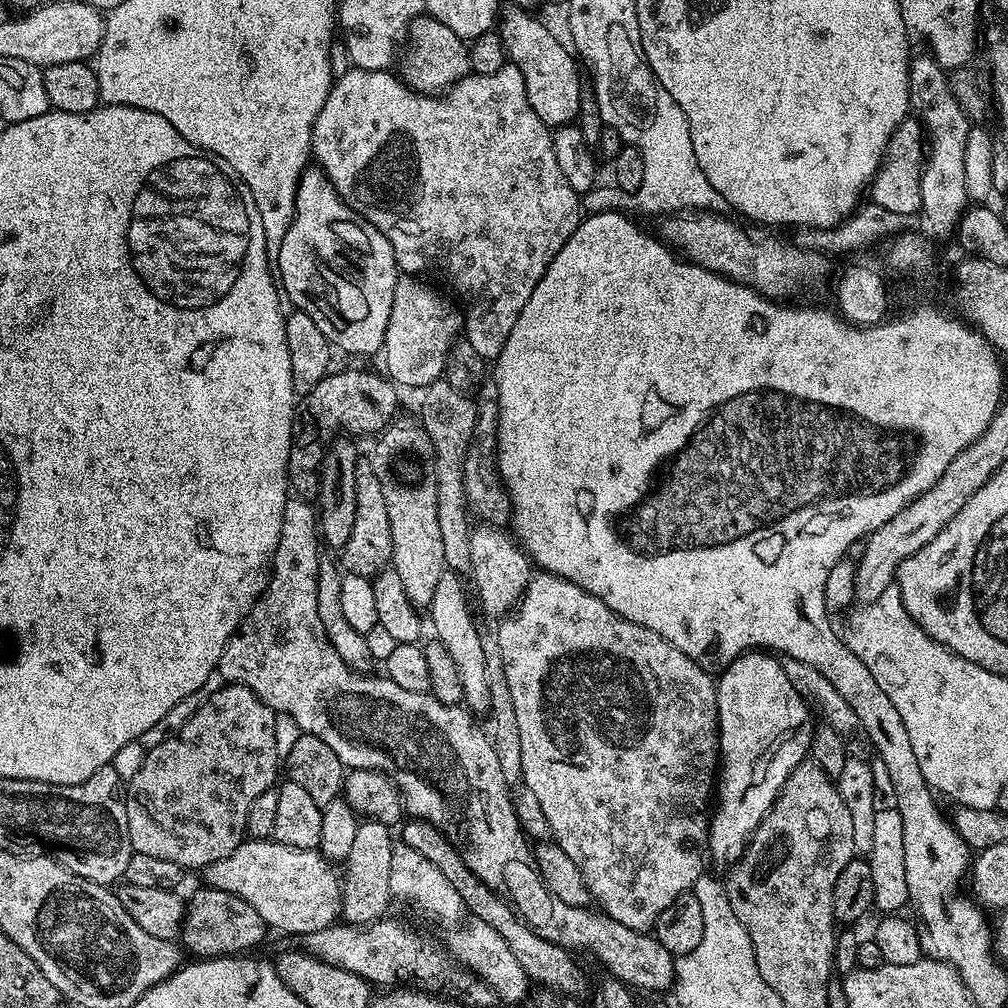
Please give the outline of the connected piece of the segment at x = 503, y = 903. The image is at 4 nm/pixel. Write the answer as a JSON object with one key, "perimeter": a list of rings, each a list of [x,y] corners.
{"perimeter":[[[415,818],[409,819],[407,822],[408,825],[406,825],[407,823],[403,825],[403,828],[405,827],[404,836],[402,836],[403,843],[418,850],[418,854],[422,854],[422,858],[428,858],[430,862],[434,862],[434,866],[438,866],[438,870],[442,870],[442,874],[446,874],[446,879],[454,885],[454,890],[458,890],[458,894],[462,894],[465,909],[475,919],[486,922],[486,926],[490,926],[502,936],[506,946],[510,946],[514,958],[518,958],[522,970],[526,970],[529,981],[536,983],[537,980],[538,983],[544,984],[540,986],[555,990],[561,997],[580,996],[587,990],[588,980],[584,977],[583,970],[576,965],[575,958],[577,959],[577,957],[569,949],[552,944],[549,940],[543,940],[538,933],[532,931],[516,915],[511,903],[499,891],[491,892],[483,884],[485,881],[479,876],[475,876],[464,865],[464,859],[457,852],[456,846],[450,843],[447,837],[441,835],[434,825]]]}

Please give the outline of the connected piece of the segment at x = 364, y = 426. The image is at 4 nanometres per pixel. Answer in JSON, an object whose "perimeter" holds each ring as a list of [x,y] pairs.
{"perimeter":[[[348,368],[345,372],[329,371],[327,376],[296,405],[296,418],[292,422],[292,445],[288,459],[288,483],[297,497],[309,502],[319,494],[320,467],[329,445],[345,430],[352,438],[371,437],[393,423],[392,415],[400,404],[397,385],[387,375],[363,372],[360,368]]]}

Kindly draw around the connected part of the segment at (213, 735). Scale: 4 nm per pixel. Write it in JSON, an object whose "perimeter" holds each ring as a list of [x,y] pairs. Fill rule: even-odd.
{"perimeter":[[[225,683],[223,688],[219,688],[214,694],[210,694],[204,705],[173,736],[166,738],[166,742],[147,749],[143,753],[144,761],[141,762],[140,769],[133,774],[132,781],[129,784],[127,781],[126,784],[124,805],[126,806],[126,826],[130,834],[132,851],[138,854],[150,854],[154,858],[163,858],[164,861],[174,862],[179,868],[185,870],[191,870],[191,868],[203,870],[214,862],[226,858],[226,854],[234,854],[234,850],[238,850],[238,846],[244,843],[246,839],[248,815],[252,809],[254,798],[258,798],[258,794],[262,794],[267,788],[271,788],[277,783],[276,767],[278,769],[281,767],[282,757],[274,746],[275,716],[276,713],[273,712],[272,708],[266,706],[266,702],[262,702],[258,698],[258,694],[254,694],[254,690],[250,690],[245,684]]]}

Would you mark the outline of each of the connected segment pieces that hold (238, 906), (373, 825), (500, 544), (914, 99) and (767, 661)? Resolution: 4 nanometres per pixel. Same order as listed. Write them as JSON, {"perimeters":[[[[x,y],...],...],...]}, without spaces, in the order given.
{"perimeters":[[[[201,886],[192,897],[190,895],[187,897],[184,910],[184,922],[178,940],[185,949],[188,947],[193,952],[191,955],[196,958],[239,956],[256,950],[252,948],[258,947],[263,942],[264,935],[269,935],[269,932],[268,925],[264,923],[264,919],[260,917],[258,910],[254,910],[254,906],[250,906],[250,902],[246,902],[226,890]]],[[[364,818],[357,823],[350,854],[342,864],[340,914],[343,923],[363,926],[389,915],[388,904],[393,903],[390,894],[390,854],[394,843],[392,832],[389,825],[377,820]]],[[[483,522],[477,525],[470,534],[470,580],[476,583],[476,592],[480,595],[485,614],[503,618],[523,601],[528,581],[534,575],[534,565],[528,559],[527,552],[503,527],[492,527]]],[[[930,54],[911,57],[908,65],[908,102],[911,111],[924,125],[928,147],[922,170],[920,212],[928,223],[927,231],[933,237],[951,237],[970,204],[966,190],[966,138],[974,124],[952,91],[949,73]]],[[[753,650],[739,656],[734,663],[723,669],[719,673],[716,680],[716,705],[718,706],[718,726],[720,727],[720,759],[718,761],[718,787],[714,792],[714,805],[716,804],[716,813],[713,811],[710,816],[708,826],[708,846],[707,855],[716,864],[725,864],[731,866],[740,859],[744,852],[748,840],[754,834],[754,830],[758,830],[758,826],[762,822],[762,818],[766,816],[768,811],[774,806],[774,802],[778,798],[778,794],[782,790],[782,786],[786,782],[786,778],[790,778],[792,771],[800,764],[805,763],[806,757],[811,753],[812,741],[814,739],[814,719],[808,713],[810,704],[805,697],[798,694],[798,690],[794,690],[794,686],[790,686],[790,678],[786,678],[786,670],[783,663],[775,655],[769,654],[764,650]]]]}

